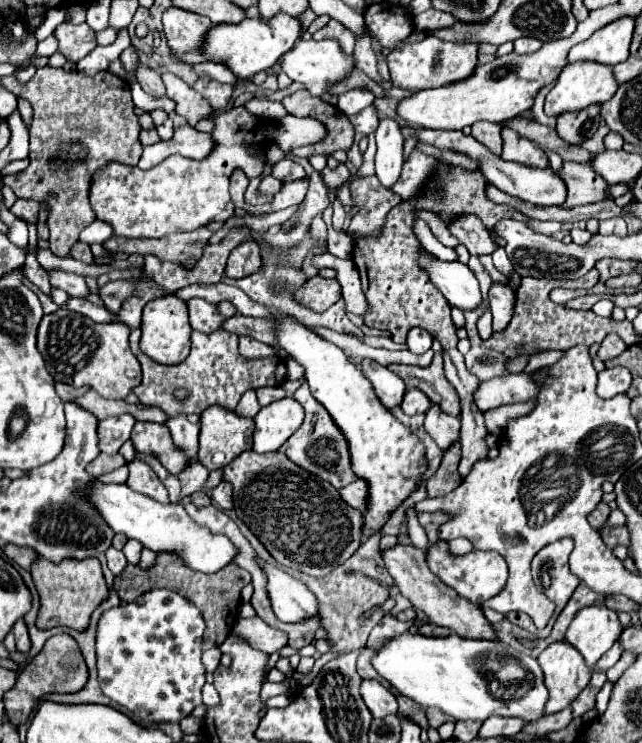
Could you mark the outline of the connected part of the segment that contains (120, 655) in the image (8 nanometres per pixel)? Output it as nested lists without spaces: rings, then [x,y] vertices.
[[[165,588],[139,596],[135,604],[121,604],[103,612],[97,626],[97,670],[103,694],[149,722],[183,720],[193,708],[201,706],[201,688],[205,684],[205,666],[201,662],[203,630],[201,612],[177,592]]]

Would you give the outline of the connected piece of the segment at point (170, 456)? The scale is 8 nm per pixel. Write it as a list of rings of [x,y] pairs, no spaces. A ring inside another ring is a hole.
[[[137,422],[131,434],[131,442],[139,454],[155,456],[169,474],[179,474],[187,468],[187,454],[179,450],[165,424]]]

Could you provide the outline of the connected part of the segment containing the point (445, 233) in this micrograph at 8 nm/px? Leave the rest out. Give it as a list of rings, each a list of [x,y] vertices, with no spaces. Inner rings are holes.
[[[419,212],[419,218],[421,220],[425,220],[427,224],[429,224],[429,228],[431,228],[431,232],[435,234],[435,238],[439,238],[445,246],[449,246],[449,248],[457,248],[461,242],[455,238],[455,236],[451,236],[451,232],[449,232],[449,228],[433,214],[433,212]]]

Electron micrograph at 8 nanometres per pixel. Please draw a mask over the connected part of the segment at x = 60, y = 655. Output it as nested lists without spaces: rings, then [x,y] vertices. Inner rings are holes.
[[[57,634],[49,638],[43,646],[43,650],[19,672],[15,686],[5,696],[5,714],[9,716],[13,726],[21,726],[29,720],[29,714],[33,712],[35,704],[45,694],[73,694],[79,692],[87,684],[89,672],[87,664],[81,656],[81,650],[77,642],[69,634]]]

